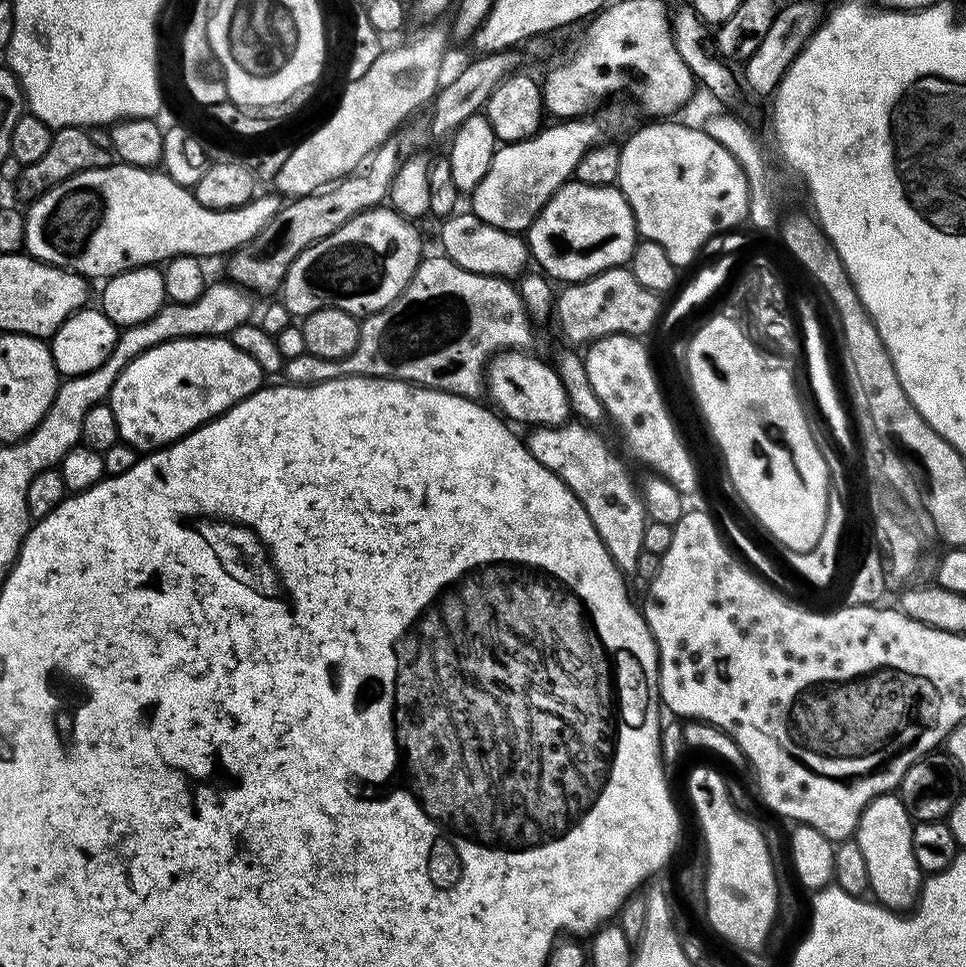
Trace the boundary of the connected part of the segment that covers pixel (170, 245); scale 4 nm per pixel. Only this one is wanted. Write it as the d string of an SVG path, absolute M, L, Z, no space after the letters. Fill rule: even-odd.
M113 162L101 168L82 170L35 197L26 208L24 248L34 260L66 268L85 278L116 276L128 268L156 266L177 256L205 258L220 256L223 252L231 254L243 244L249 244L279 214L281 197L271 195L257 195L236 208L208 209L200 203L195 191L174 183L163 170Z

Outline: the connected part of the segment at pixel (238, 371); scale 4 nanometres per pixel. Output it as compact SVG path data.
M189 336L187 340L168 340L131 360L126 370L122 370L118 382L114 382L110 403L114 418L118 418L121 441L132 448L141 448L139 451L147 454L157 448L168 447L194 429L215 420L223 412L230 411L235 404L254 395L265 380L266 374L258 366L258 362L254 362L250 354L242 354L242 350L238 350L231 339Z

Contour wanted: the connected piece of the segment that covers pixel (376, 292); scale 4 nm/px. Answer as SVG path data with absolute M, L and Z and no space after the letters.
M377 206L360 212L346 222L334 234L311 244L305 252L288 267L282 285L282 301L292 318L303 318L314 310L337 308L346 310L357 318L372 316L378 310L390 306L402 294L420 265L420 232L407 216L400 216L391 206Z

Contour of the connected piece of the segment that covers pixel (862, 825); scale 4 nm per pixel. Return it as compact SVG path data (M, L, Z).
M889 794L874 798L874 802L866 806L854 837L865 858L868 887L875 903L901 914L915 908L926 879L918 866L918 858L914 858L913 827L912 815L902 806L899 795Z

